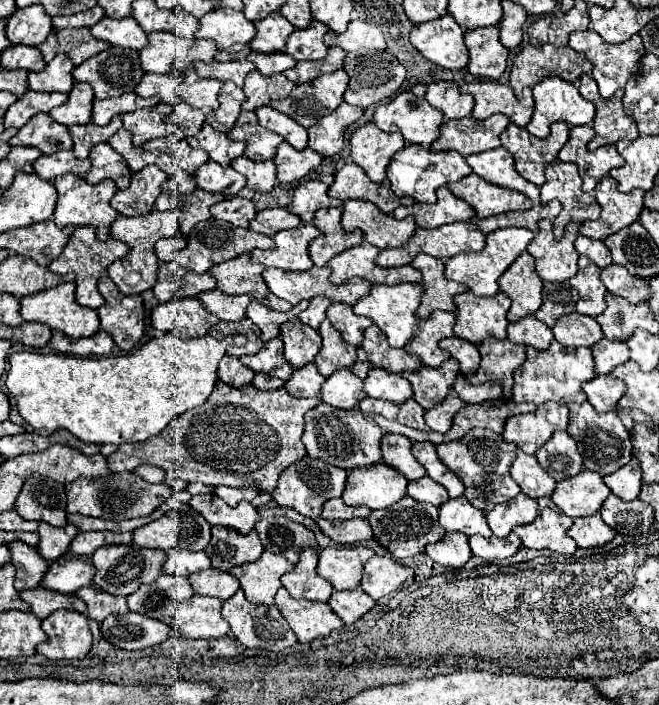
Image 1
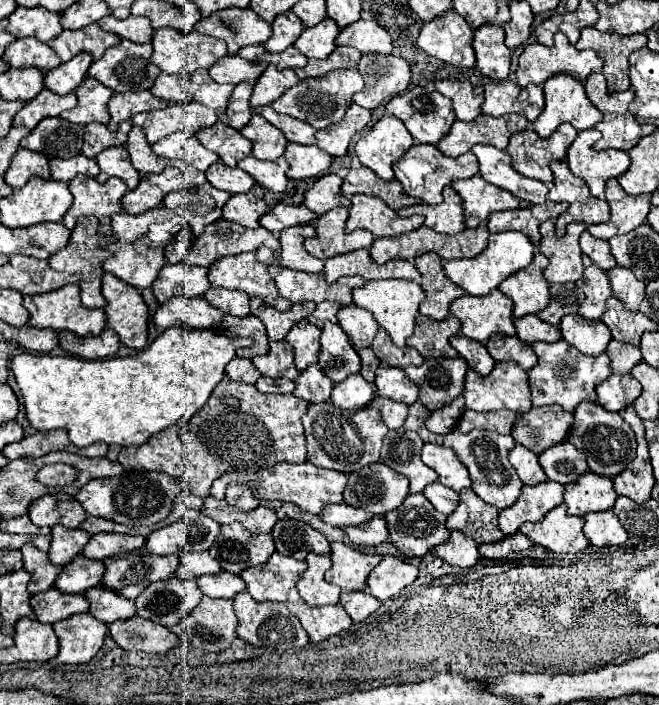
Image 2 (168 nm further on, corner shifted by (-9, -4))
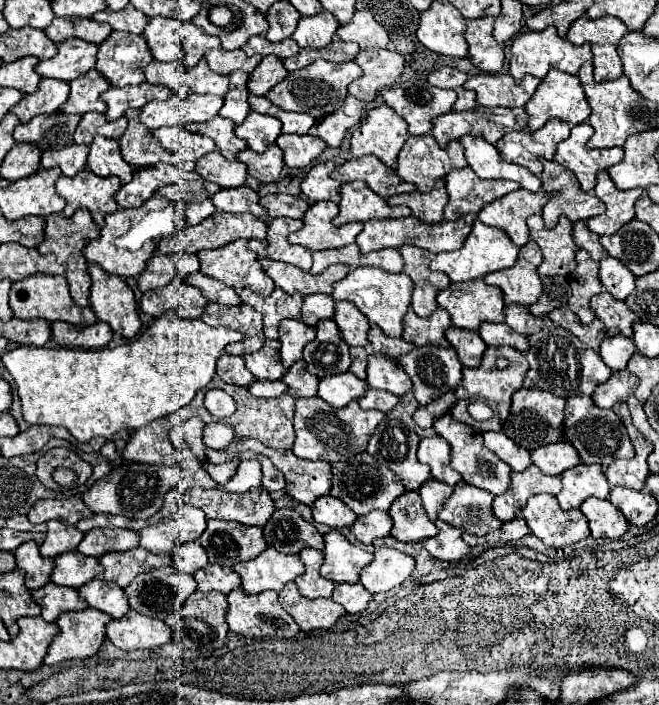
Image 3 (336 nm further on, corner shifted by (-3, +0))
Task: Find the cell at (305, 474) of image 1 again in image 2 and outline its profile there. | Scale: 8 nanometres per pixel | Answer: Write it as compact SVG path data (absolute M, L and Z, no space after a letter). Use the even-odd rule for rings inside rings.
M310 461L302 463L302 465L292 465L292 463L284 463L284 465L276 465L272 469L262 469L256 475L241 475L241 473L224 473L216 479L210 489L210 494L218 500L225 498L225 490L227 484L230 483L254 483L252 487L252 495L260 501L280 501L280 503L294 503L298 507L302 507L304 511L310 513L320 513L322 507L330 505L330 503L342 503L342 493L346 489L346 475L340 471L332 471L332 469L322 469L312 465Z

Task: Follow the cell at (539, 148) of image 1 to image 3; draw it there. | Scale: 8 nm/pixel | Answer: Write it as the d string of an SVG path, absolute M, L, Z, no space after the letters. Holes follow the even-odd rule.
M552 119L538 131L506 133L496 143L496 147L506 161L522 165L534 175L540 175L542 173L540 157L554 159L556 145L564 141L568 135L570 135L570 125L566 121Z

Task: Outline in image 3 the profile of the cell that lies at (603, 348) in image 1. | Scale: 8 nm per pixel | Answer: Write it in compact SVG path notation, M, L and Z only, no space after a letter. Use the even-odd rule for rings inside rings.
M606 337L600 345L600 355L612 371L626 369L628 359L632 357L634 351L636 351L634 341L628 337Z

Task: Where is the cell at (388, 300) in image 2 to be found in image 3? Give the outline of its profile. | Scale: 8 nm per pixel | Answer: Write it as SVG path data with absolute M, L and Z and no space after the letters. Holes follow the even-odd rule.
M356 267L350 271L344 279L336 281L332 291L334 301L350 301L354 303L372 323L376 323L380 329L384 329L386 335L398 337L402 335L402 317L406 315L410 307L410 297L412 297L412 279L406 273L388 273L384 269L376 267Z

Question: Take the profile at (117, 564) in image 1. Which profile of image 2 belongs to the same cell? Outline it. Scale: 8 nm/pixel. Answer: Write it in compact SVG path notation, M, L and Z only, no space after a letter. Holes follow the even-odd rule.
M146 549L132 551L104 561L106 573L102 585L128 599L136 599L150 583L164 581L174 575L178 565L176 555L152 555Z

